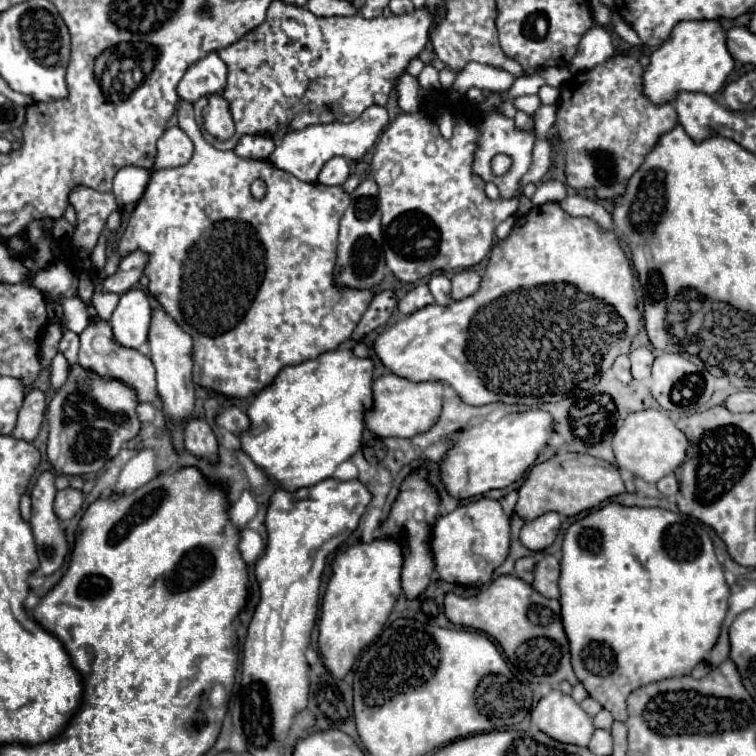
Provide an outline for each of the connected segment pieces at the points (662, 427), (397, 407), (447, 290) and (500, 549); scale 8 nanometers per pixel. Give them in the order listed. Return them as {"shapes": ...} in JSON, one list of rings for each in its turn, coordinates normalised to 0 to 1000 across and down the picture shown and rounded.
{"shapes":[[[[845,542],[827,553],[824,563],[811,577],[811,598],[819,619],[832,622],[837,630],[853,638],[872,638],[877,630],[893,624],[893,619],[906,608],[909,577],[890,561],[890,556],[872,542]]],[[[507,495],[493,505],[493,545],[483,550],[485,566],[499,577],[544,579],[575,563],[583,550],[586,508],[583,505],[544,505],[522,495]]],[[[573,362],[567,384],[578,402],[597,402],[597,368],[591,362]]],[[[634,659],[607,669],[597,680],[581,683],[573,696],[570,733],[583,767],[612,775],[644,772],[652,754],[663,749],[673,733],[673,685],[668,683],[663,667],[657,661]]]]}

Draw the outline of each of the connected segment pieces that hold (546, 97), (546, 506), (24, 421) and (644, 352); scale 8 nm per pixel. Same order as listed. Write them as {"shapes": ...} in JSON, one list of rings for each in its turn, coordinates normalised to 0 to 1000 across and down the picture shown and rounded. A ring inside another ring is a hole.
{"shapes":[[[[718,114],[718,116],[713,119],[713,130],[716,130],[718,138],[737,138],[737,132],[739,132],[739,119],[731,116],[731,114]]],[[[737,598],[731,606],[708,614],[692,643],[687,646],[687,661],[681,669],[681,680],[694,690],[713,685],[721,677],[739,677],[745,683],[761,683],[792,669],[798,661],[827,651],[819,622],[800,608],[761,601],[761,598]]],[[[49,513],[38,516],[33,521],[30,537],[25,542],[25,553],[22,553],[22,563],[17,569],[17,579],[41,585],[52,571],[52,563],[57,558],[57,545],[60,545],[60,521]]],[[[858,460],[835,463],[832,474],[835,474],[835,495],[837,495],[837,500],[851,503],[851,500],[861,497],[861,481],[864,481],[866,471],[864,471],[864,466]]]]}

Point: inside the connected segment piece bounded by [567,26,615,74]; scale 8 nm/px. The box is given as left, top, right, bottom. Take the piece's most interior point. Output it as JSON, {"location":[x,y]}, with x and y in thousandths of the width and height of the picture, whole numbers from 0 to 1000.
{"location":[787,62]}

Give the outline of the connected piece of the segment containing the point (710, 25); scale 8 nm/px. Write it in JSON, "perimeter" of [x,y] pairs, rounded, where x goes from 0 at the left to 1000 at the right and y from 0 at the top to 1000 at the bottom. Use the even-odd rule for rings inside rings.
{"perimeter":[[[903,26],[898,29],[882,56],[861,71],[861,85],[851,98],[853,127],[866,138],[893,132],[896,122],[946,124],[956,116],[972,79],[962,66],[962,45],[951,26]]]}

